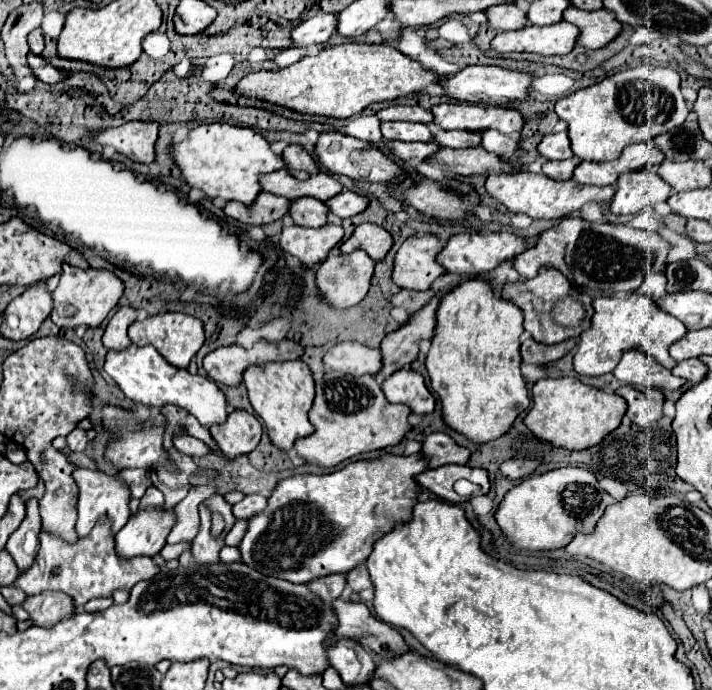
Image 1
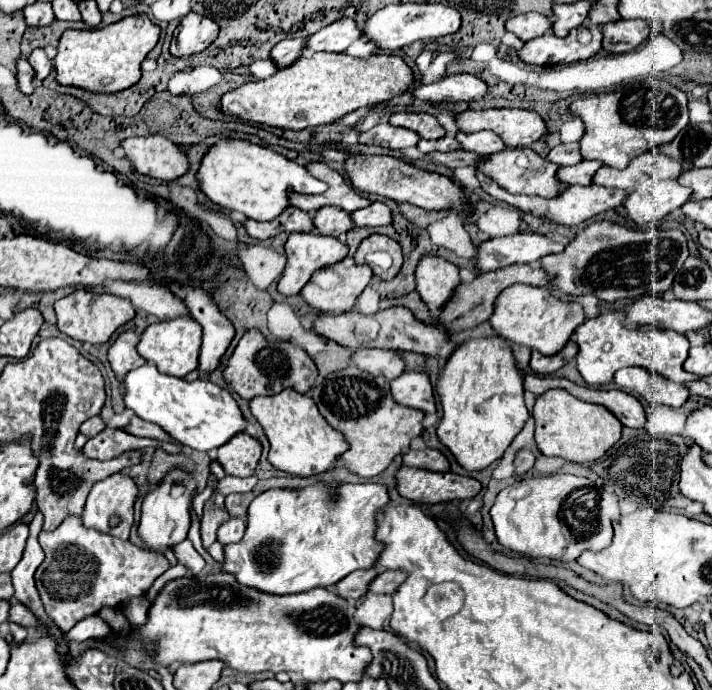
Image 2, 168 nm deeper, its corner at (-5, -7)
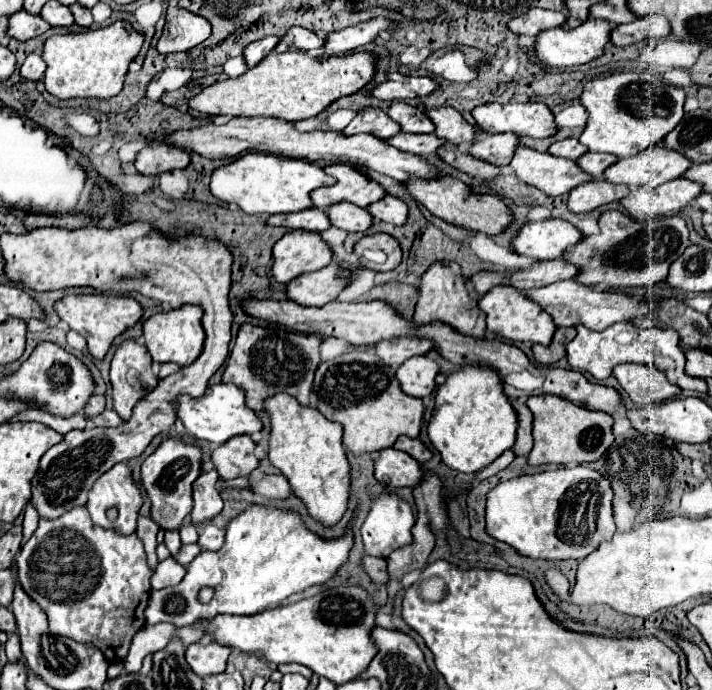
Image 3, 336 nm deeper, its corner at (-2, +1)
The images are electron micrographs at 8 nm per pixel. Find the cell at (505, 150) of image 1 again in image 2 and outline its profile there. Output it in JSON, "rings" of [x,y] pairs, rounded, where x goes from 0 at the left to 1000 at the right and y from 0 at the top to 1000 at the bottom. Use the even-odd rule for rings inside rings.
{"rings":[[[640,191],[640,203],[646,206],[646,212],[652,217],[663,217],[663,220],[677,223],[677,226],[688,226],[688,223],[705,220],[711,214],[708,206],[691,191],[666,191],[666,194]]]}

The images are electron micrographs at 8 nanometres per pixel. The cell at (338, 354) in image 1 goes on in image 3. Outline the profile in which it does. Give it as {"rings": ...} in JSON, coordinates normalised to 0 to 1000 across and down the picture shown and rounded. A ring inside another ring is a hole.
{"rings":[[[558,490],[552,496],[527,499],[527,513],[549,533],[560,533],[569,522],[597,513],[603,507],[608,507],[608,496],[588,493],[588,490]]]}

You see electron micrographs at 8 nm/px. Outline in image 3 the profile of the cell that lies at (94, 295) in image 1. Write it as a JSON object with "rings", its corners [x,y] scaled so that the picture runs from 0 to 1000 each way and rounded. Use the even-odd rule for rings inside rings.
{"rings":[[[108,426],[91,429],[77,438],[77,452],[83,461],[105,481],[119,487],[125,510],[131,519],[145,519],[156,501],[156,496],[181,472],[187,472],[198,455],[198,441],[184,429],[147,429],[147,426]]]}

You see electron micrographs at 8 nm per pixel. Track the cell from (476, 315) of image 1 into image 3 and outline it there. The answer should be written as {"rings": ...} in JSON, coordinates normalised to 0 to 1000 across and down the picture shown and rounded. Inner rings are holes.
{"rings":[[[653,528],[636,536],[614,565],[603,635],[631,678],[662,687],[690,672],[721,646],[726,614],[726,597],[706,568],[706,548],[701,539],[681,528]]]}

